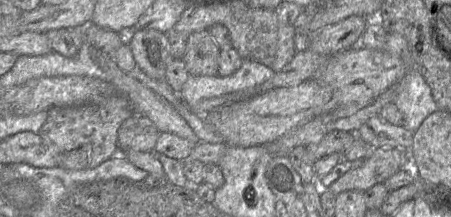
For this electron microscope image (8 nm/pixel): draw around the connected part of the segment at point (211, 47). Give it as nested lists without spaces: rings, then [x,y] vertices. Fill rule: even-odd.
[[[209,30],[190,33],[183,62],[189,75],[218,75],[220,47],[211,36]]]

